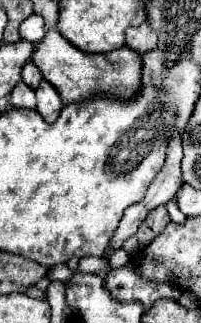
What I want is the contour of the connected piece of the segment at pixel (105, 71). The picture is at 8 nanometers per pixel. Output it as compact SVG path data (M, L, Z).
M149 25L129 27L125 31L125 45L109 53L83 53L75 45L71 45L59 29L47 29L45 37L39 43L33 43L33 57L31 61L39 67L43 77L57 87L61 93L61 99L65 103L77 103L85 101L85 97L91 97L95 93L109 93L115 97L131 97L137 91L137 85L141 83L141 55L145 51L155 49L157 45L157 33Z

